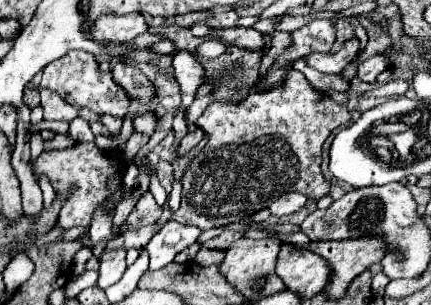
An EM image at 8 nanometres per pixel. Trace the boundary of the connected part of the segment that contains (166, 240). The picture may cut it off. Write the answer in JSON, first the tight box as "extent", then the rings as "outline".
{"extent":[146,219,202,269],"outline":[[[168,219],[146,245],[146,251],[150,255],[150,269],[160,269],[172,263],[176,253],[190,247],[192,243],[198,243],[200,233],[202,231],[198,227],[182,225],[178,221]]]}

